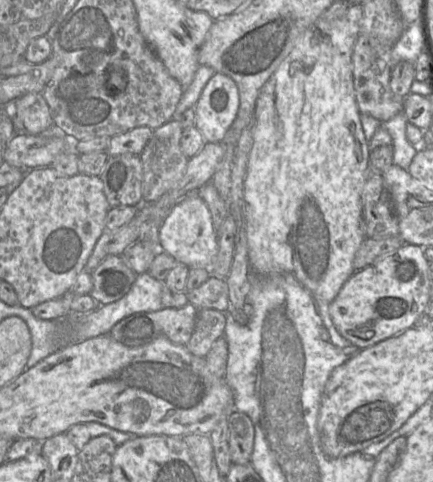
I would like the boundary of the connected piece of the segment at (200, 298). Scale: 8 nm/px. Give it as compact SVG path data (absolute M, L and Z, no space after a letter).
M210 276L201 286L187 291L188 302L197 309L215 309L226 312L230 308L229 290L225 280Z

